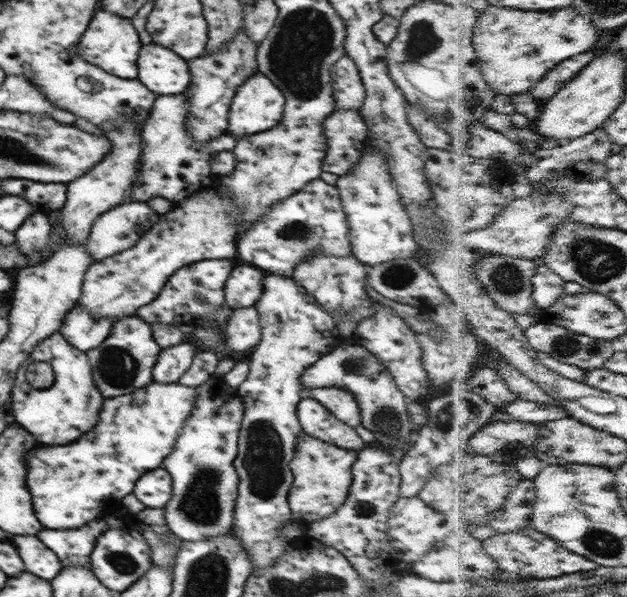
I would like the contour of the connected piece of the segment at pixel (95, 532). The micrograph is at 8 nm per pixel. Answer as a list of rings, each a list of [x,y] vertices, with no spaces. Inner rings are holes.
[[[101,514],[97,516],[93,522],[77,528],[77,530],[41,530],[41,534],[37,534],[37,538],[47,546],[51,548],[61,561],[62,566],[89,566],[91,558],[89,554],[93,552],[93,546],[95,546],[95,540],[108,529],[108,524],[105,522],[105,516],[109,517],[109,514]]]

